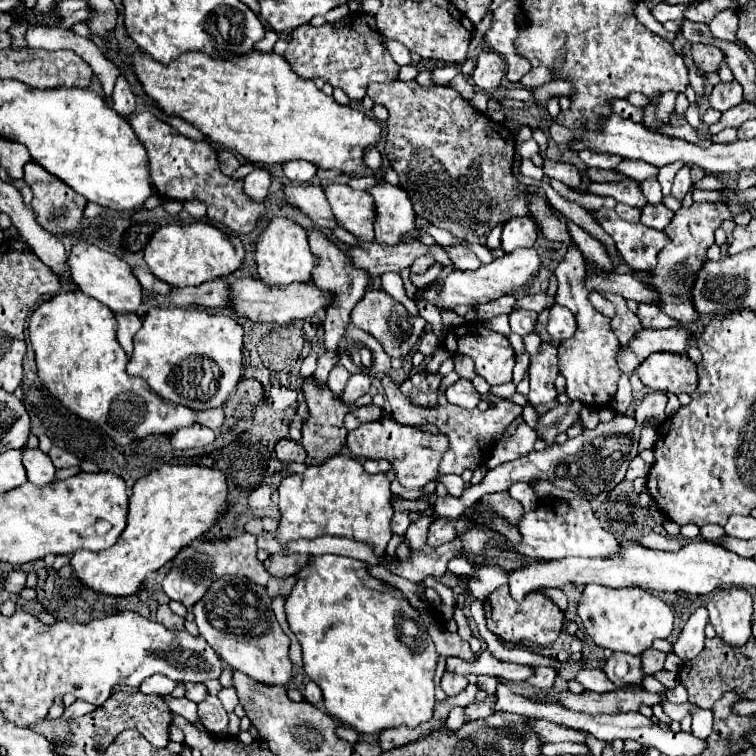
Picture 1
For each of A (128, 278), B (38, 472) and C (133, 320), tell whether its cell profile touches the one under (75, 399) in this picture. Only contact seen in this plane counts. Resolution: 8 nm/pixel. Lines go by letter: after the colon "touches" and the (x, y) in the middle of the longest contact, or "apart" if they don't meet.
A: touches (97, 300)
B: apart
C: touches (117, 339)

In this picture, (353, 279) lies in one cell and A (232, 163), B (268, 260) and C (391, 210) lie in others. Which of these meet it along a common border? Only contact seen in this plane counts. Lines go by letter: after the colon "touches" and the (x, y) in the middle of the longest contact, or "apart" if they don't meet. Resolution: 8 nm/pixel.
A: apart
B: touches (313, 255)
C: apart

